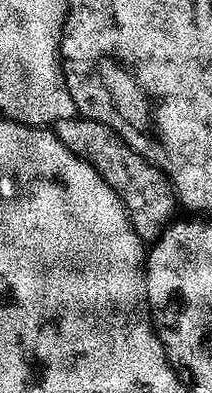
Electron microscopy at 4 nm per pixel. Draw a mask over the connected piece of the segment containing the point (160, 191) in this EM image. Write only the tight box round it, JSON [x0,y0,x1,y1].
[53,113,177,241]

